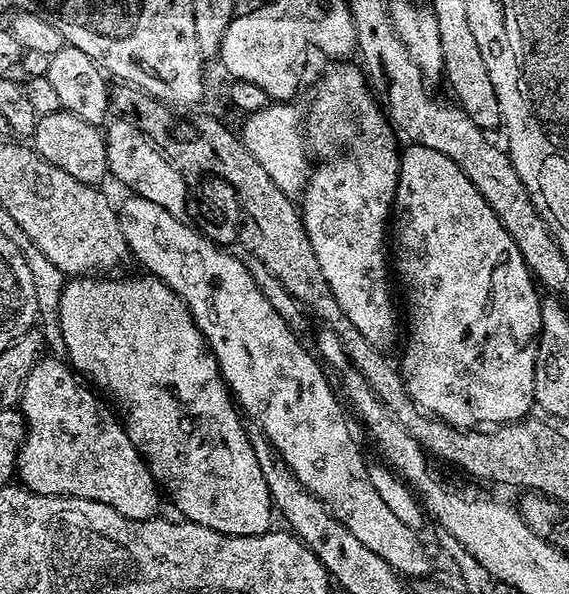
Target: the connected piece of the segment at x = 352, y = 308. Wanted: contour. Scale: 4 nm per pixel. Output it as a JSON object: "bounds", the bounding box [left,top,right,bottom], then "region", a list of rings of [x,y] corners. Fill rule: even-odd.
{"bounds":[301,64,401,352],"region":[[[331,64],[315,86],[311,107],[305,110],[306,145],[323,163],[316,170],[314,167],[308,177],[301,195],[301,213],[309,244],[313,244],[313,252],[321,264],[321,276],[325,276],[333,296],[337,296],[341,312],[349,316],[353,328],[357,328],[369,344],[387,352],[399,334],[399,322],[401,326],[400,315],[399,318],[395,315],[395,306],[391,303],[391,286],[387,283],[389,254],[383,251],[383,241],[389,238],[389,219],[399,183],[401,145],[395,139],[396,127],[389,121],[384,107],[380,103],[378,106],[371,95],[368,75],[358,65],[347,65],[351,64]]]}

